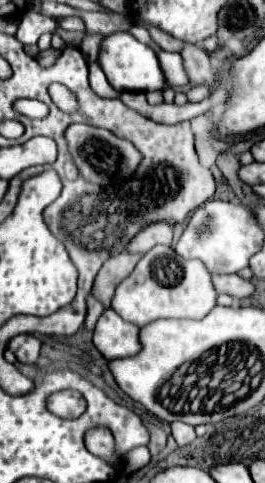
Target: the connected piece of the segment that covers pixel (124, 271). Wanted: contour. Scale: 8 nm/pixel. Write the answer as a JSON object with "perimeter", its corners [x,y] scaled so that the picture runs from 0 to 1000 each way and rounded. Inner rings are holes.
{"perimeter":[[[457,522],[442,530],[419,530],[389,555],[374,559],[374,567],[358,571],[358,588],[351,588],[351,609],[396,629],[396,638],[411,638],[426,605],[442,596],[442,588],[457,580],[472,580],[502,555],[517,551],[517,542],[532,538],[525,526],[494,526],[494,522]]]}

